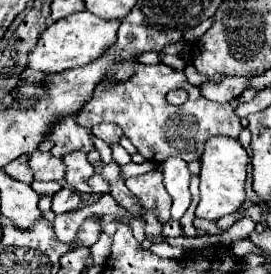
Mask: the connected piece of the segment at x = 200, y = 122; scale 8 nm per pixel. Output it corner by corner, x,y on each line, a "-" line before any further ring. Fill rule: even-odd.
140,62
134,64
136,72
130,80
110,86
108,82
102,82
90,104
76,116
76,124
92,128
100,122
114,122
124,130
124,136
136,146
138,154
142,154
146,160
164,162
170,156
180,156
184,162
200,160
204,152
204,142
212,136
226,136
226,138
238,138
242,132
240,118
234,114
234,108
230,104
210,102
200,94
198,86
192,86
184,72
172,70
166,64
156,66
144,66
-
184,88
188,92
188,100
182,106
172,106
166,102
166,94
170,90

